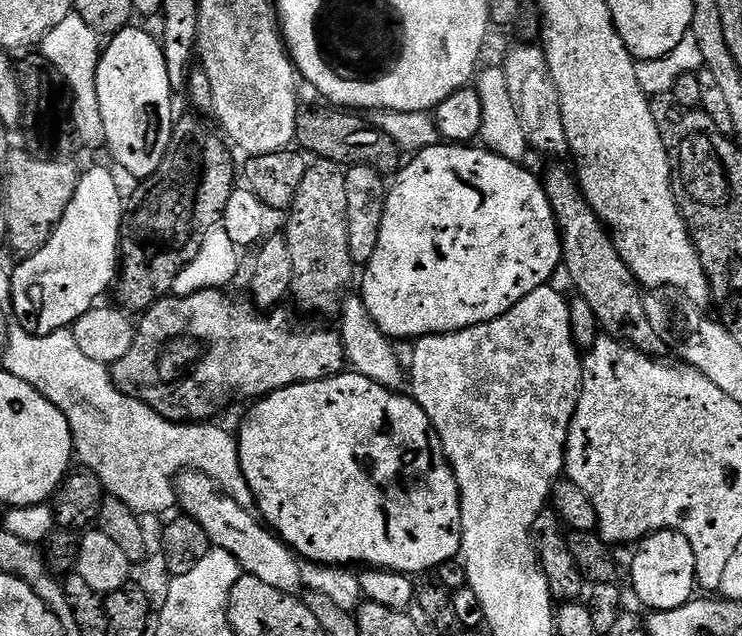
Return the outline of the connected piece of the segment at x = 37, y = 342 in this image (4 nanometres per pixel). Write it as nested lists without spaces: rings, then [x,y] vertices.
[[[61,330],[59,332],[51,332],[48,336],[30,336],[27,334],[13,335],[11,337],[7,352],[3,353],[2,364],[3,371],[14,374],[18,378],[22,378],[22,382],[26,382],[30,386],[34,386],[34,390],[38,390],[48,401],[54,406],[58,406],[58,410],[62,410],[62,414],[66,418],[66,422],[72,431],[72,447],[75,455],[78,457],[79,463],[83,467],[89,468],[100,481],[103,482],[105,489],[111,495],[116,496],[122,502],[126,502],[126,506],[130,506],[133,512],[137,514],[145,514],[144,512],[168,512],[173,507],[177,507],[178,501],[176,499],[176,485],[174,483],[177,476],[185,470],[193,472],[204,472],[210,479],[216,481],[221,489],[227,495],[231,496],[233,500],[240,503],[243,508],[252,510],[256,508],[256,499],[252,496],[250,486],[246,482],[246,478],[240,469],[240,446],[235,435],[232,436],[224,428],[219,428],[216,422],[177,422],[167,415],[161,414],[157,409],[150,408],[143,404],[141,400],[130,398],[125,392],[117,390],[116,385],[112,382],[112,374],[107,364],[99,364],[94,362],[94,358],[88,358],[86,354],[82,354],[82,350],[78,348],[78,342],[74,338],[71,330]]]

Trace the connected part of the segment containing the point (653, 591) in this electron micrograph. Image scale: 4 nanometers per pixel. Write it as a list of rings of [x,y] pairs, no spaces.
[[[670,530],[652,532],[645,536],[635,549],[630,579],[637,598],[648,607],[648,610],[678,610],[678,606],[693,599],[695,592],[692,591],[697,591],[698,588],[694,550],[690,542],[686,542],[686,538],[680,532]]]

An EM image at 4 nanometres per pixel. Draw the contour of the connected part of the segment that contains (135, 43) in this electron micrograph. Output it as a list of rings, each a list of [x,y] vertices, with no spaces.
[[[129,26],[123,28],[122,31],[116,33],[107,41],[106,47],[101,51],[100,61],[98,62],[98,70],[96,71],[96,89],[98,90],[98,106],[102,114],[102,126],[106,130],[106,148],[112,151],[112,156],[129,172],[132,176],[140,176],[139,178],[147,178],[152,176],[158,170],[158,166],[162,166],[162,158],[166,158],[166,150],[172,141],[172,126],[174,123],[174,115],[172,116],[172,84],[174,77],[168,73],[168,63],[164,57],[164,49],[161,41],[156,40],[148,32],[143,32],[137,26]]]

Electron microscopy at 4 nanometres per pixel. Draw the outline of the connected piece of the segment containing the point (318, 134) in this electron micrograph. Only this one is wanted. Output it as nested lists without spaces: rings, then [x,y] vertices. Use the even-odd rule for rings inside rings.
[[[304,104],[301,105],[298,112],[296,142],[297,145],[300,144],[303,147],[301,148],[303,151],[345,166],[365,164],[381,174],[395,174],[400,171],[402,153],[394,142],[394,138],[390,138],[390,134],[373,126],[367,119],[359,120],[357,113],[329,104],[321,105],[308,106],[308,104]]]

